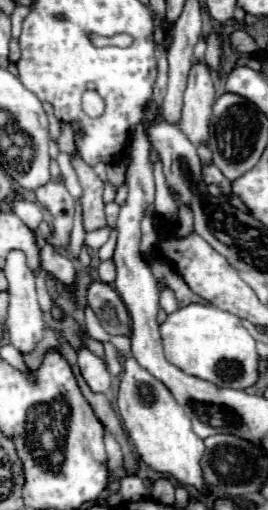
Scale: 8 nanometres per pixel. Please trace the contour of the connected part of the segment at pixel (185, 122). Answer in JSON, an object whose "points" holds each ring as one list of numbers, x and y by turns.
{"points":[[194,62,188,76,188,88,184,92,182,116,178,122,178,128,194,146,208,142,208,126,214,100,216,92,208,66,204,66,204,62]]}

